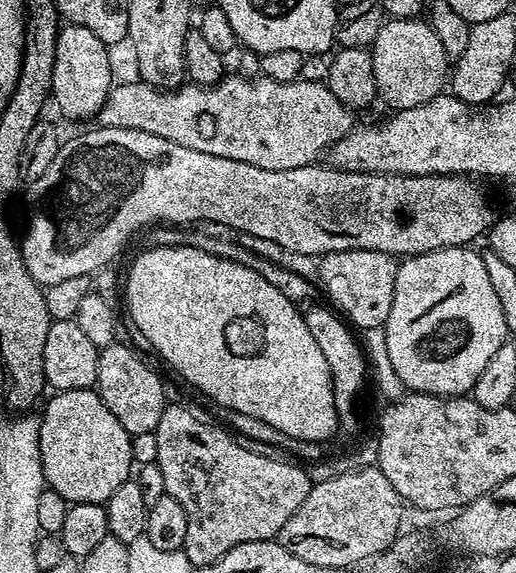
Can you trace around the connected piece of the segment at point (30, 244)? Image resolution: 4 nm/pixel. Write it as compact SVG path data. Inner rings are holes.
M97 125L95 129L69 142L61 141L54 164L22 194L24 235L21 233L18 238L20 251L30 276L45 288L70 280L70 276L95 275L95 270L119 256L135 230L155 222L217 221L242 233L274 240L291 252L315 256L335 250L373 250L411 256L447 246L472 244L479 234L487 235L498 217L498 211L479 186L481 183L468 176L427 174L419 178L409 174L363 174L334 170L328 164L267 170L242 164L242 160L226 160L226 156L210 156L210 152L194 152L194 148L182 148L174 140L162 140L162 136L138 128Z

